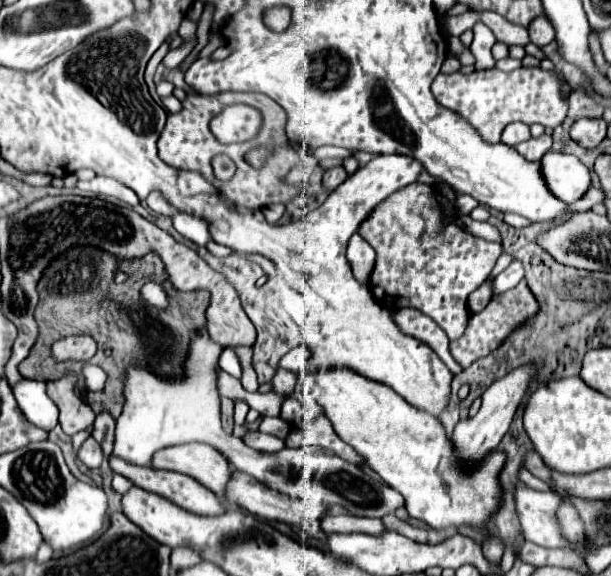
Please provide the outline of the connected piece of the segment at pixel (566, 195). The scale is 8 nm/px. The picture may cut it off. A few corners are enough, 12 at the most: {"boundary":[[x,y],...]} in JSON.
{"boundary":[[548,150],[540,164],[550,192],[566,204],[590,186],[572,154]]}

